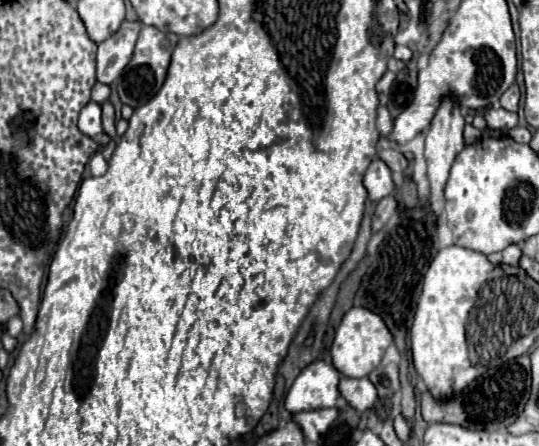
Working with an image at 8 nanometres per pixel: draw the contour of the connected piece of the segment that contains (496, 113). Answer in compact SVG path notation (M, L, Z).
M488 108L484 112L484 118L486 118L490 130L500 130L500 132L508 132L508 130L516 128L516 124L518 124L518 114L508 112L504 108Z

